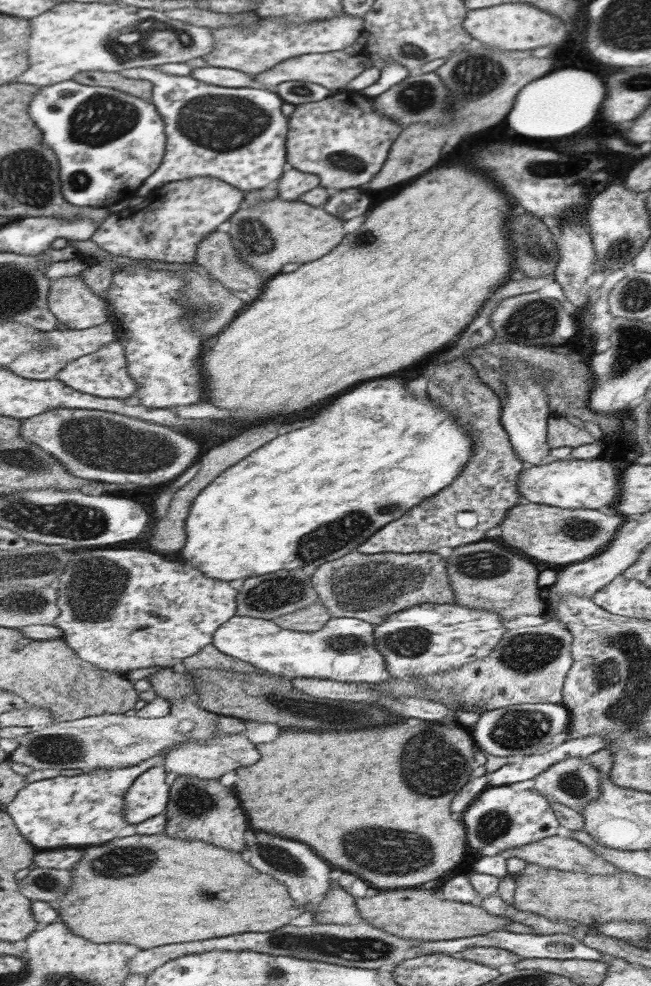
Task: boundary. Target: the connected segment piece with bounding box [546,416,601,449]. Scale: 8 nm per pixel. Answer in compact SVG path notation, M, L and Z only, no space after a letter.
M549 416L546 420L546 443L549 449L559 446L575 448L600 439L594 439L585 427L577 428L569 424L565 418Z

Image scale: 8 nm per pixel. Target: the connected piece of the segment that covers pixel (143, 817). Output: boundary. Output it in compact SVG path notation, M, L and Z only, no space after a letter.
M153 767L137 778L128 790L124 814L130 824L140 825L167 812L172 787L167 785L166 767Z

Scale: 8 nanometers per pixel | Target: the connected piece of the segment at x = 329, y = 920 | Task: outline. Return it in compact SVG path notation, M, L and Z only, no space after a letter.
M336 878L327 898L319 904L318 919L313 924L349 924L350 919L359 916L355 901Z

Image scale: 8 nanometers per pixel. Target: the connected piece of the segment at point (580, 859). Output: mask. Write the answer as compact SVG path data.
M553 835L512 849L505 849L506 856L521 858L528 864L548 869L609 875L619 871L615 865L595 854L590 847L574 839Z

